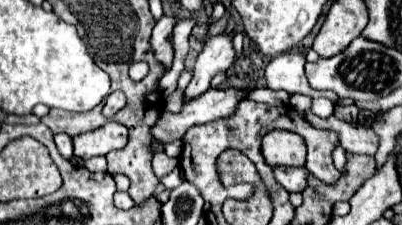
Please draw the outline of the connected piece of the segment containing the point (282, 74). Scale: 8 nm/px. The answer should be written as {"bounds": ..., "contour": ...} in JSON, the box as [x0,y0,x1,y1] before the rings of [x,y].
{"bounds":[267,53,339,102],"contour":[[[283,53],[273,59],[267,69],[269,89],[285,89],[287,93],[309,95],[312,98],[326,97],[332,102],[338,102],[339,96],[331,91],[311,89],[305,77],[305,55],[301,53]]]}

